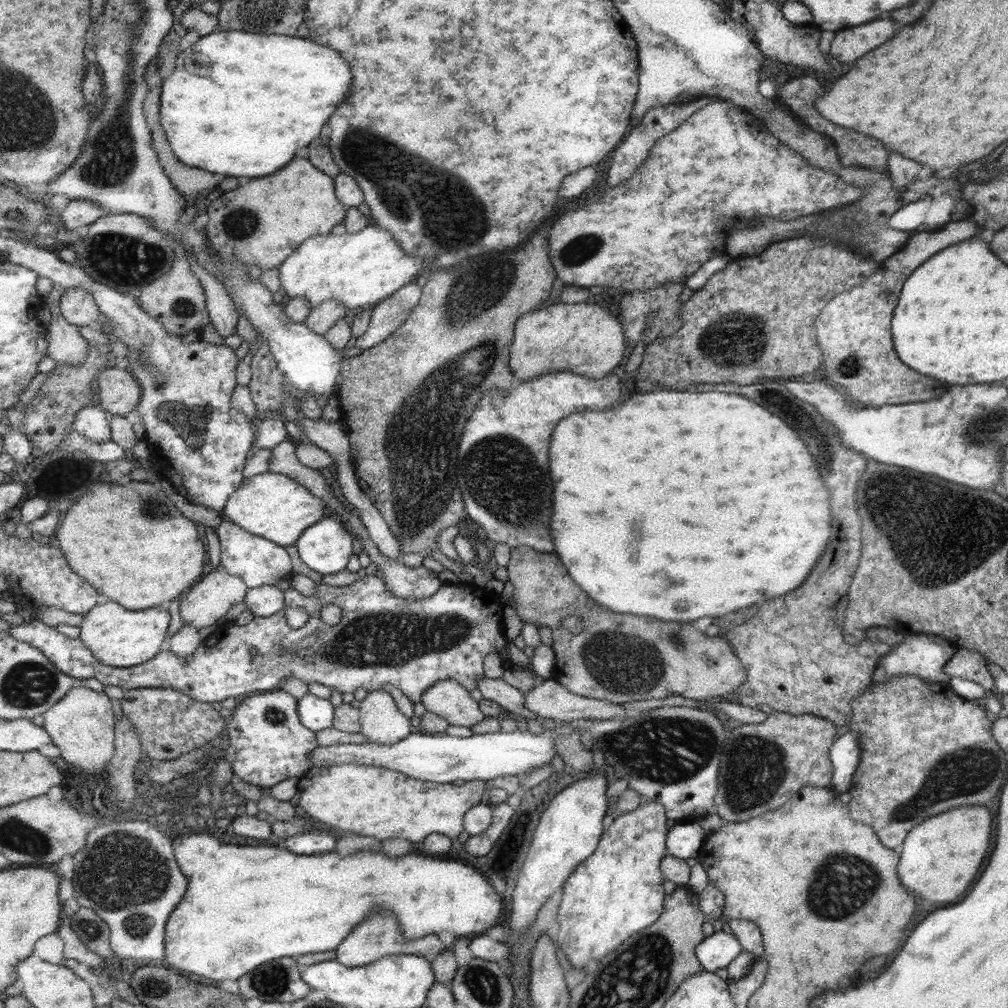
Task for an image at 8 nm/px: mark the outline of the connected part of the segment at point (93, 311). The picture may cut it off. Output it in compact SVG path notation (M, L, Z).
M83 287L66 289L60 302L62 315L74 325L89 326L100 320L100 308L95 297Z

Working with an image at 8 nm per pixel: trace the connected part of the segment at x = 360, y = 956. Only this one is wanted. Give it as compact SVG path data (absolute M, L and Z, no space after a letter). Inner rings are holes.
M373 912L373 916L369 916L365 924L357 924L357 928L349 932L349 940L341 942L339 946L335 947L335 954L337 954L335 960L349 968L365 966L375 963L384 956L397 954L417 955L431 961L441 949L445 949L435 934L421 936L417 940L405 940L397 926L397 920L393 918L393 914L387 914L387 912Z

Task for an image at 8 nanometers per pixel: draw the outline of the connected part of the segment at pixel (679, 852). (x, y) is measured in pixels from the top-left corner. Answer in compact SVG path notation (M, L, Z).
M699 820L676 822L668 830L667 852L681 860L697 859L706 835L706 832L700 827Z

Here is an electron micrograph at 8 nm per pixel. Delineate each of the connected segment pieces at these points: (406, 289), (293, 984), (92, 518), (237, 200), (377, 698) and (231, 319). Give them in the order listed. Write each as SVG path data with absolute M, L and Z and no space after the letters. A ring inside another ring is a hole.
M412 281L372 308L366 331L354 339L353 347L362 351L383 343L405 322L419 302L419 286Z
M289 957L283 959L270 960L268 963L259 964L257 968L246 972L237 979L237 986L245 998L257 996L263 1003L289 1002L303 999L309 992L309 987L300 977L301 964L295 964Z
M130 481L129 486L110 483L95 483L81 498L79 504L69 508L67 518L63 518L57 529L56 538L78 576L85 576L101 594L125 604L133 611L166 605L173 598L193 584L193 580L203 570L205 544L199 540L195 523L191 524L183 513L169 502L165 487L153 481ZM149 504L153 508L165 508L159 516L149 516Z
M295 157L292 162L293 164L285 165L285 168L281 168L281 172L275 172L273 176L251 180L249 184L235 190L225 188L221 196L207 203L208 220L204 228L216 256L222 260L236 258L247 270L250 266L257 266L260 272L277 269L301 242L316 235L321 237L330 235L331 228L344 219L346 208L335 195L333 177L321 172L307 159Z
M383 689L367 692L358 708L361 726L360 733L366 736L367 743L390 745L399 742L399 740L412 732L409 718L406 718L397 710L393 698Z
M186 249L186 256L191 265L191 271L203 285L208 316L217 334L223 338L234 334L238 310L235 309L236 304L232 301L232 297L229 296L224 285L196 261L189 249Z

